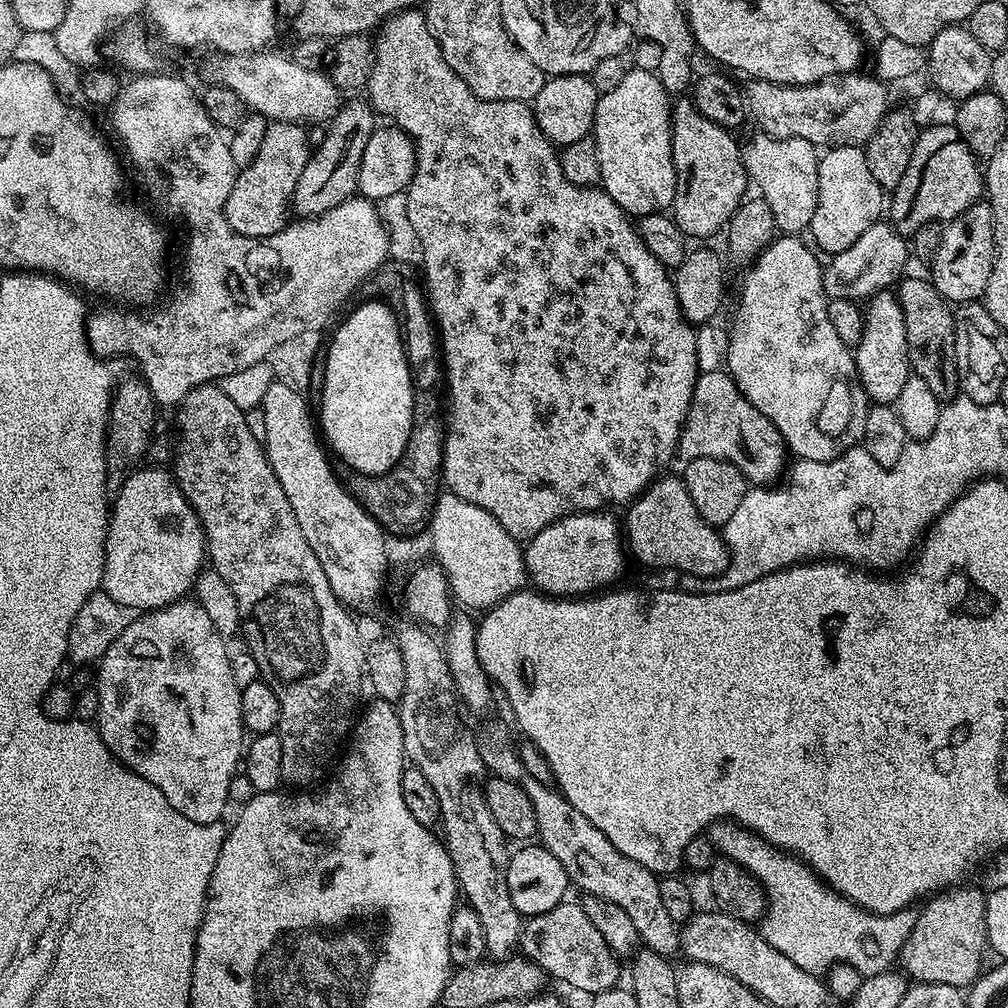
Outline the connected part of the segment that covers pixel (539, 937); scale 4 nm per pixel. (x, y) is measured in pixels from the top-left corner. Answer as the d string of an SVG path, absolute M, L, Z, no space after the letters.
M565 902L554 906L554 910L546 910L546 914L531 917L523 925L518 948L544 971L545 977L553 976L580 992L595 994L617 987L621 961L606 946L606 938L586 918L586 910L579 903Z

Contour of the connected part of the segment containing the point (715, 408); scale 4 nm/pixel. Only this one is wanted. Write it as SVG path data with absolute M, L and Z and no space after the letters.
M704 370L697 376L690 410L680 431L678 452L681 457L684 455L685 461L705 456L730 462L738 466L744 479L752 486L768 486L779 481L786 468L786 445L782 434L778 434L770 418L766 418L758 406L750 406L748 399L724 370Z

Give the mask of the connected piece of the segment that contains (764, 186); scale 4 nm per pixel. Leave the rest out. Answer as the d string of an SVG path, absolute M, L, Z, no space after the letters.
M756 130L753 131L754 134L748 137L745 141L741 143L741 156L743 158L743 166L748 174L748 179L753 184L754 188L758 188L757 192L761 199L764 199L768 206L770 206L771 214L774 216L775 224L777 229L784 233L785 235L795 235L803 233L811 225L813 216L817 210L817 200L818 200L818 166L820 165L820 152L817 145L808 142L806 139L802 138L788 138L788 139L774 139L770 135L766 135L764 132Z

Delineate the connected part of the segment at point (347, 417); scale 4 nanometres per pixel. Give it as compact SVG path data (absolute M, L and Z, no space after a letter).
M379 299L372 300L369 304L360 304L340 325L336 328L336 333L332 336L332 341L326 344L328 350L328 361L326 362L326 382L324 383L324 392L318 401L320 414L318 412L318 428L322 433L323 439L326 441L327 447L333 453L344 459L343 463L349 468L358 470L362 474L370 474L371 476L382 476L391 473L397 467L402 458L402 454L406 450L406 442L410 438L410 430L412 429L412 377L413 369L408 369L408 356L404 353L404 340L400 337L401 321L398 319L391 307L387 303L381 302Z

